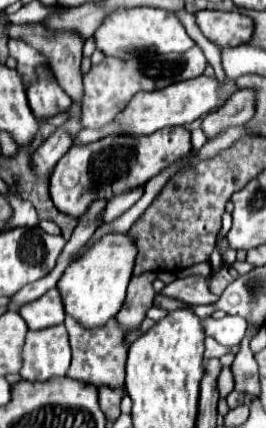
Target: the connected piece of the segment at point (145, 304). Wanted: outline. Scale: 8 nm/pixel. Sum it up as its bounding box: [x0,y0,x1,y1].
[115,273,155,337]

